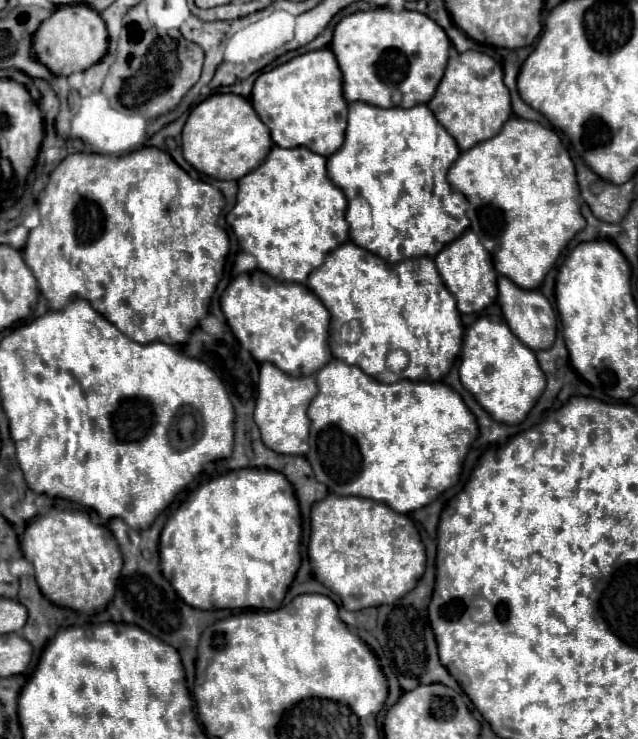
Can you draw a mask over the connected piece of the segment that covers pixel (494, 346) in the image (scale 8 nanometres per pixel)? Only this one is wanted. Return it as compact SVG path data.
M480 316L464 334L460 380L478 404L504 424L520 424L546 386L546 376L530 348L526 348L500 316Z

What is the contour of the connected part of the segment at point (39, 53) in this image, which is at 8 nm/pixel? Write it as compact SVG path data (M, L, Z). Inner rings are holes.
M86 4L74 6L58 6L50 18L46 18L34 34L32 42L36 58L56 76L70 76L74 72L82 72L102 60L108 50L108 30L104 20L94 8Z

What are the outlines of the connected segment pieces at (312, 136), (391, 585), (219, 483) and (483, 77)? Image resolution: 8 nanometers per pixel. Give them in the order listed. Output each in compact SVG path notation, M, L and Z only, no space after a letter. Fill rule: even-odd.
M320 48L314 52L306 52L300 54L292 60L288 60L282 66L276 66L268 72L262 72L252 88L252 96L250 96L256 114L260 116L260 120L270 128L272 140L274 144L282 146L282 148L296 148L296 146L304 146L316 154L322 156L330 156L334 154L342 142L344 142L344 130L346 130L346 100L342 96L342 72L338 68L336 56L332 54L330 48Z
M328 494L324 500L314 504L310 518L312 518L310 522L312 536L308 544L308 556L314 578L322 582L326 588L330 588L334 594L338 594L346 610L362 610L370 606L394 604L406 592L410 592L424 574L426 550L414 522L410 520L410 516L386 508L386 504L378 504L374 500L358 496Z
M242 468L202 484L170 516L160 534L160 568L178 596L192 608L276 610L300 566L300 508L292 484L266 468Z
M468 50L448 60L444 78L440 80L436 94L428 102L438 122L456 140L460 150L468 150L474 144L496 136L502 124L512 116L510 94L502 82L502 66L494 62L488 54Z

